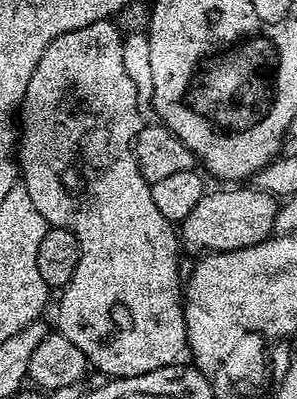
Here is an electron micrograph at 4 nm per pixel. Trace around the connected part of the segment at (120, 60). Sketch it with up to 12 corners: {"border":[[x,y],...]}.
{"border":[[110,20],[60,34],[20,176],[82,257],[57,331],[106,378],[187,351],[180,236]]}

